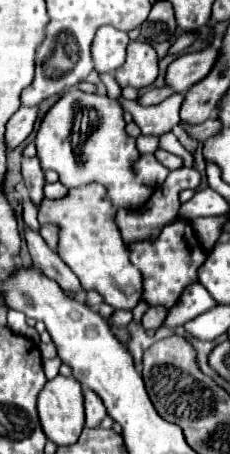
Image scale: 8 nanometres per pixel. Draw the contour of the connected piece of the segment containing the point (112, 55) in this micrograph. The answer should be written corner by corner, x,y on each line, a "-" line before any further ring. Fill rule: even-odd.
100,26
96,30
94,42
92,42
92,58
96,72
114,72
122,66
126,58
126,46
130,38
126,32
114,28
114,26

